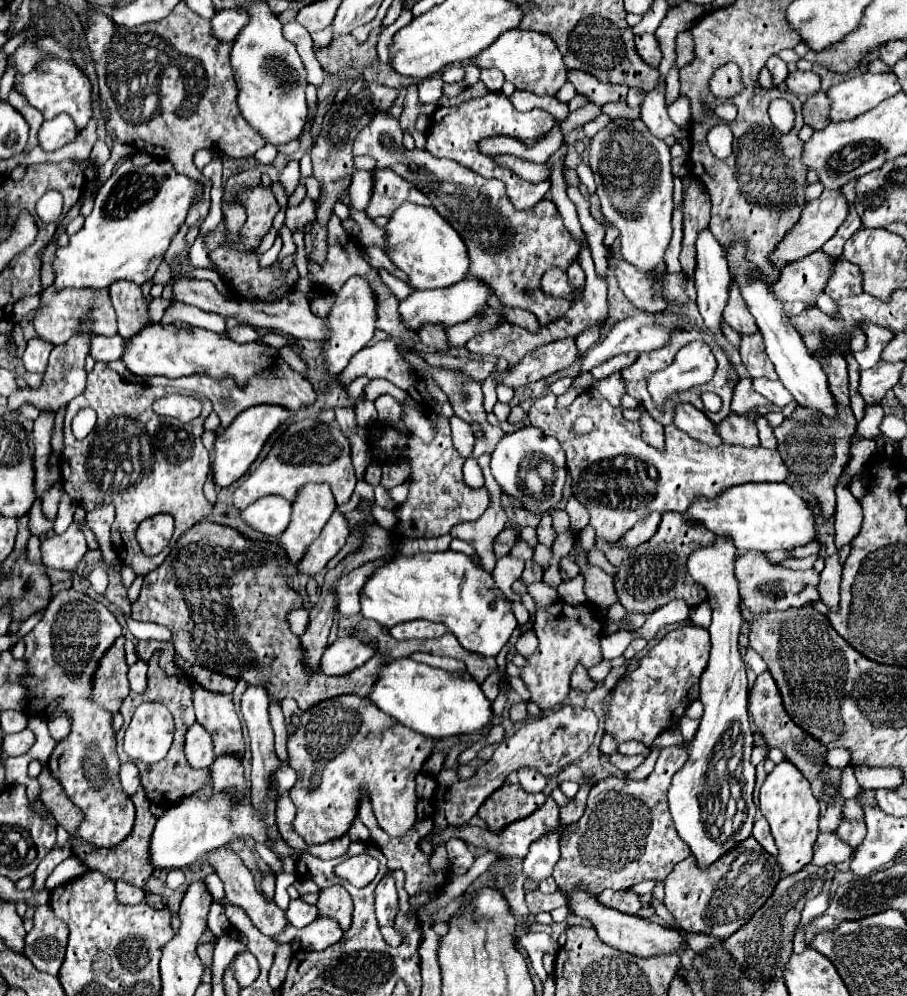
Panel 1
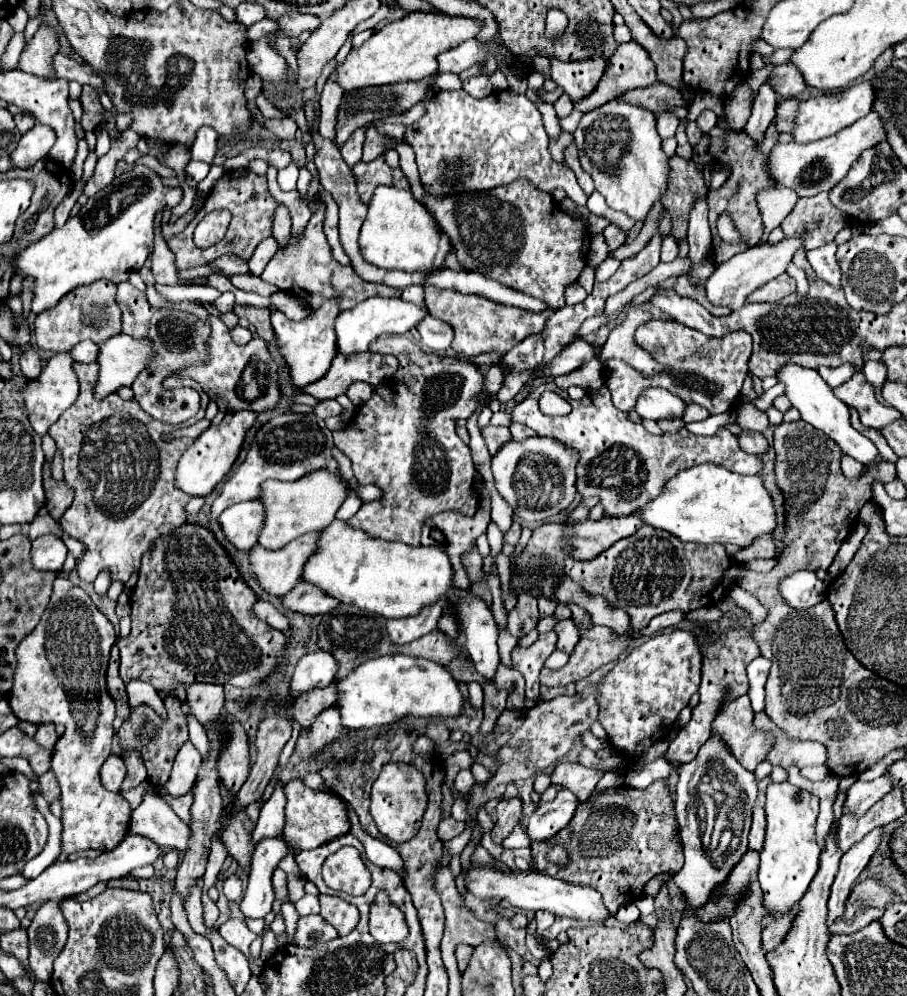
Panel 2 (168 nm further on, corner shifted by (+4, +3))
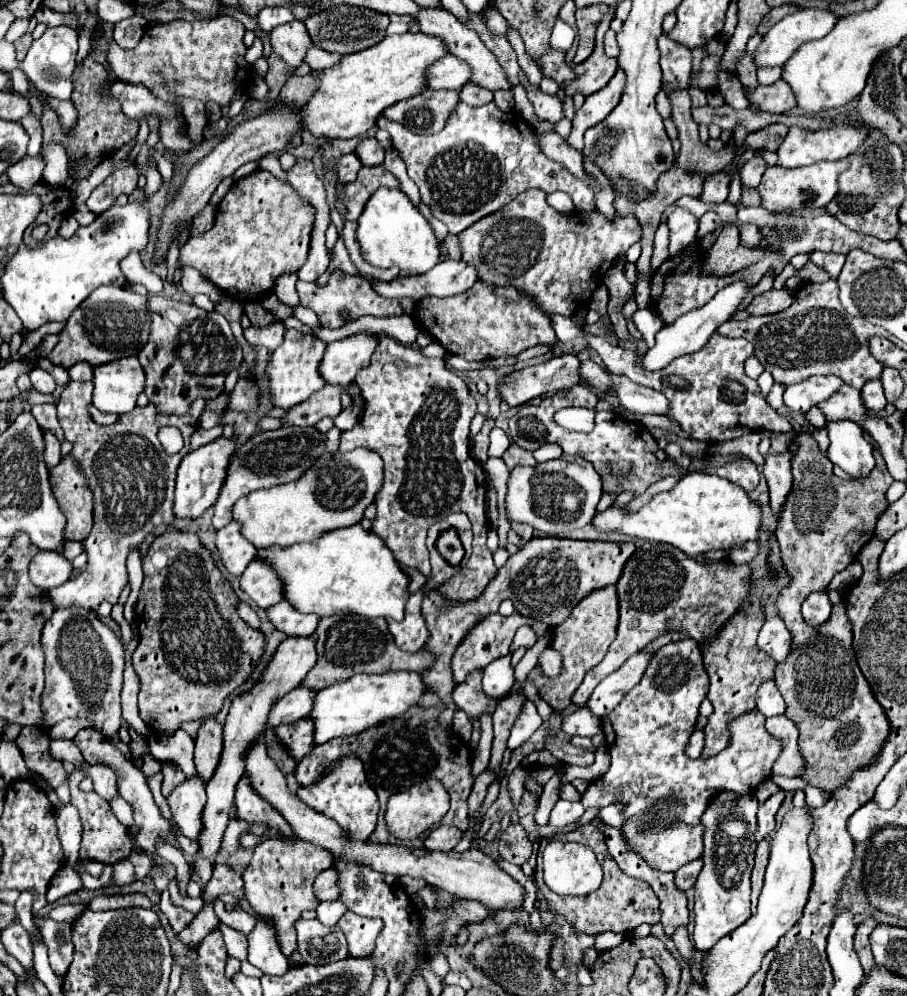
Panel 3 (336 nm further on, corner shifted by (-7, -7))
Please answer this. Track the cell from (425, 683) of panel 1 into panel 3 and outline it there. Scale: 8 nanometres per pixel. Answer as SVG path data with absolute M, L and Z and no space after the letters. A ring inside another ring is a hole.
M386 672L382 676L354 674L346 680L334 682L316 692L312 710L306 714L306 718L314 722L314 744L324 744L340 736L356 736L370 726L378 726L384 718L404 714L410 706L420 702L424 690L420 674L414 672Z

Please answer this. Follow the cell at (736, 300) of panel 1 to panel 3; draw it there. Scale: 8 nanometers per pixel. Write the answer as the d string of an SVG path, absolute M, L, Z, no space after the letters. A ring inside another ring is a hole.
M736 282L734 286L726 286L726 290L720 290L706 306L682 314L680 318L676 318L676 322L672 326L664 326L656 334L656 344L642 358L642 366L646 370L650 370L650 372L662 370L674 358L684 356L684 354L692 354L692 352L700 350L710 340L710 336L714 334L714 330L734 314L734 310L740 306L740 302L742 302L744 296L746 296L746 286L742 286L742 282Z

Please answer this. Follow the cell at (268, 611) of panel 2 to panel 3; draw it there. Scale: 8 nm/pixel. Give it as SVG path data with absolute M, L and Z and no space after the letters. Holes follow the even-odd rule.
M238 600L238 616L252 628L258 628L260 626L260 620L258 620L258 614L244 602L244 600Z

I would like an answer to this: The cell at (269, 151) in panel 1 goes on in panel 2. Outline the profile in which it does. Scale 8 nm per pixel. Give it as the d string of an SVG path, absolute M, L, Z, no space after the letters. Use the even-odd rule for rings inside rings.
M253 73L247 80L245 87L245 97L247 100L255 102L257 95L261 91L261 78Z

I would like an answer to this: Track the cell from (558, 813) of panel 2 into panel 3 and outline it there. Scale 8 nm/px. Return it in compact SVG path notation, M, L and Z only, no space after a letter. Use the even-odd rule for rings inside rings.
M558 800L552 814L550 814L550 826L568 826L574 824L580 816L584 814L584 806L582 802L566 802L566 800Z

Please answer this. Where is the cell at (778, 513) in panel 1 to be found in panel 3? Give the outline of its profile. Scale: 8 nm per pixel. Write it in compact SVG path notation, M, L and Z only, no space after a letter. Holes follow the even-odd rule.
M686 474L668 490L656 494L638 512L628 512L626 506L608 506L592 518L592 526L604 534L624 534L650 542L664 542L688 556L698 556L708 550L728 550L742 542L758 538L760 508L744 490L726 482L716 474Z

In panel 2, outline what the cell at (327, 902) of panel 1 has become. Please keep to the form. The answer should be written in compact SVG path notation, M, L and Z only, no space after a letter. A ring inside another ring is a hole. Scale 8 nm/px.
M319 894L319 902L321 902L321 916L337 928L339 936L349 934L359 922L359 910L341 896Z

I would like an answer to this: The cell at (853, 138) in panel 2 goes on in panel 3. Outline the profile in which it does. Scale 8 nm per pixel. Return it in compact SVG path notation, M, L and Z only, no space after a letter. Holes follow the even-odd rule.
M848 158L838 162L816 162L814 166L804 166L798 170L782 170L778 166L768 166L760 186L756 188L760 194L760 206L774 212L774 210L798 210L798 208L824 208L830 198L836 194L836 178L842 170L846 170Z

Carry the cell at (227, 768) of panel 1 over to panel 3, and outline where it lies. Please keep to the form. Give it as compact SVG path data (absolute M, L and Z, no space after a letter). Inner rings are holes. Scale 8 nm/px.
M300 838L284 842L262 842L256 846L254 856L244 870L244 896L248 898L254 914L268 920L274 928L280 950L286 958L296 950L296 938L292 924L306 908L316 908L320 900L312 892L316 876L334 864L334 856L328 850L318 850Z

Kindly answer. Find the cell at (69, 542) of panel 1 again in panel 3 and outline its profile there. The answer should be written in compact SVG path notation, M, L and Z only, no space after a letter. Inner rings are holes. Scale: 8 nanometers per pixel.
M38 552L30 562L30 580L40 590L62 586L70 578L70 562L58 552Z

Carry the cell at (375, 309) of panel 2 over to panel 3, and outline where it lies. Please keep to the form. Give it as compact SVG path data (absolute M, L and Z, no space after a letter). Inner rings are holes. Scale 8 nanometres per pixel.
M366 332L328 344L318 366L320 376L324 378L326 384L348 386L354 380L356 372L366 362L370 362L374 346L376 346L374 336Z

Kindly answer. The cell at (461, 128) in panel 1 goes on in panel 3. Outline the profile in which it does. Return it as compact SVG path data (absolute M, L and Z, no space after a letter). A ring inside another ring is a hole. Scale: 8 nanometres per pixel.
M494 102L484 104L484 106L468 106L468 104L458 106L458 110L450 116L450 122L446 124L446 128L438 134L418 136L406 130L402 124L396 124L384 116L378 118L378 128L384 128L390 132L392 146L404 160L408 176L420 188L422 202L432 210L432 214L438 220L442 220L448 226L450 234L460 234L462 230L470 228L480 218L502 210L506 204L510 204L518 194L522 194L528 188L538 188L538 190L544 190L546 194L556 192L556 190L566 192L572 198L574 208L578 212L588 212L596 206L594 194L584 184L584 180L572 176L562 164L546 158L540 152L532 128L518 116L518 112L512 110L508 114L502 114Z

